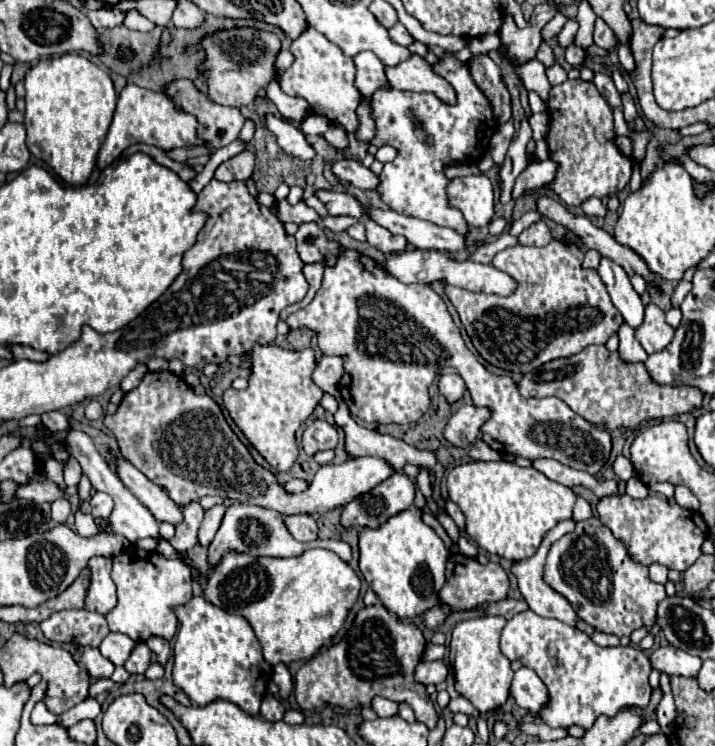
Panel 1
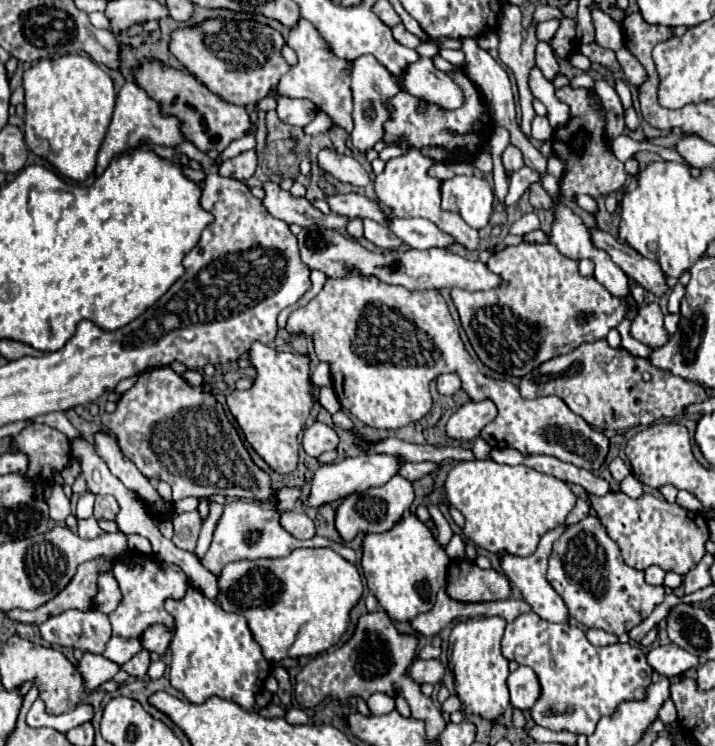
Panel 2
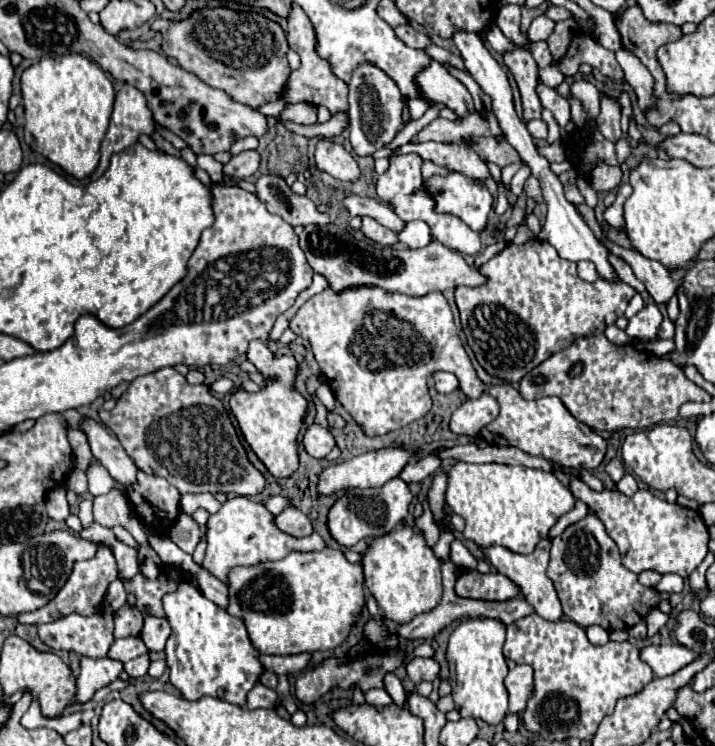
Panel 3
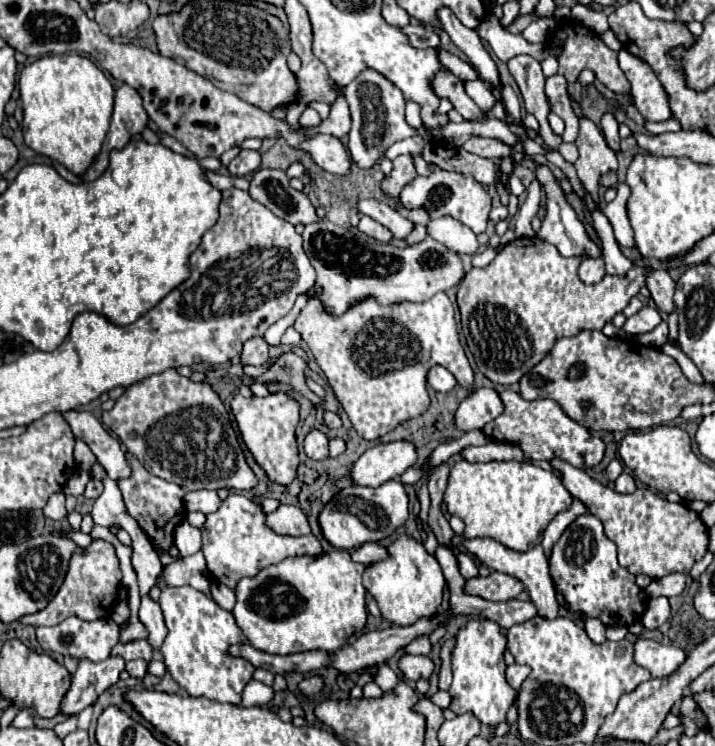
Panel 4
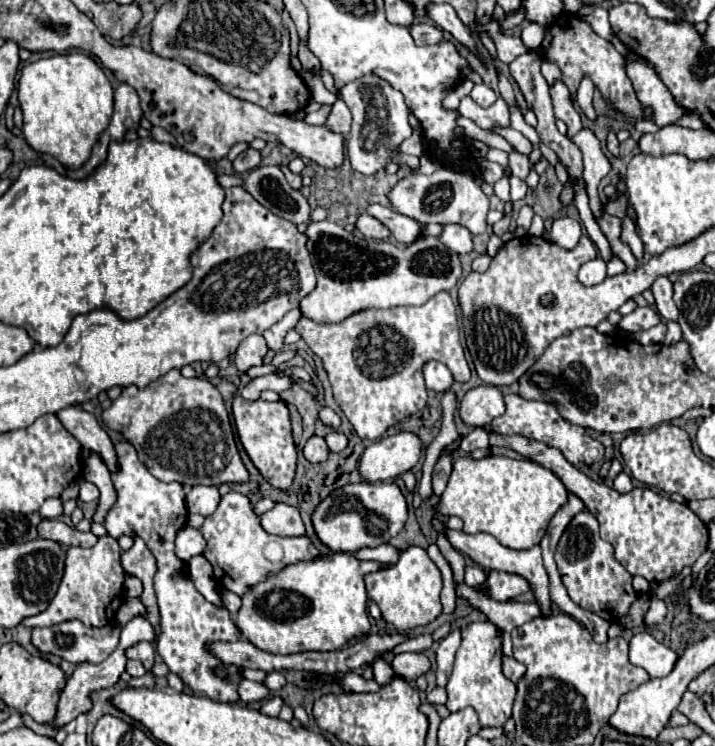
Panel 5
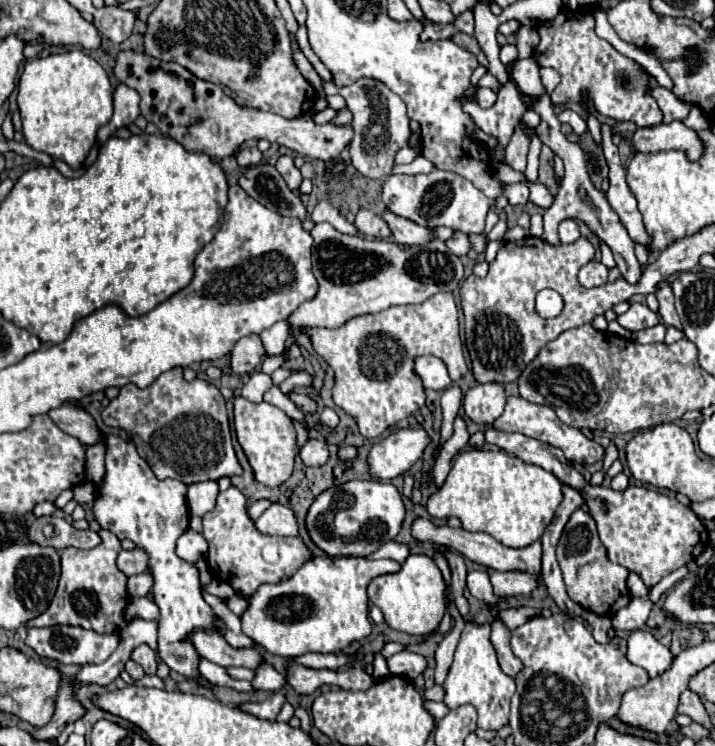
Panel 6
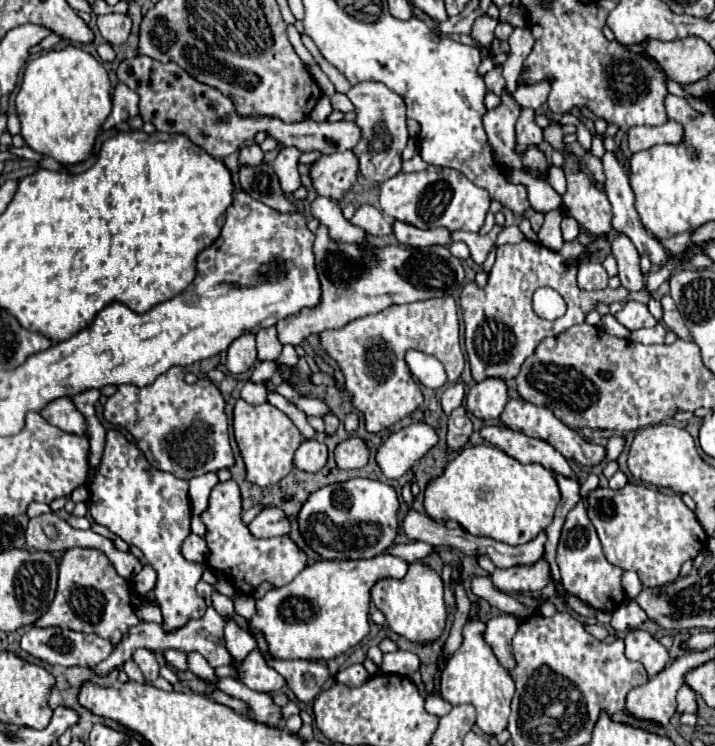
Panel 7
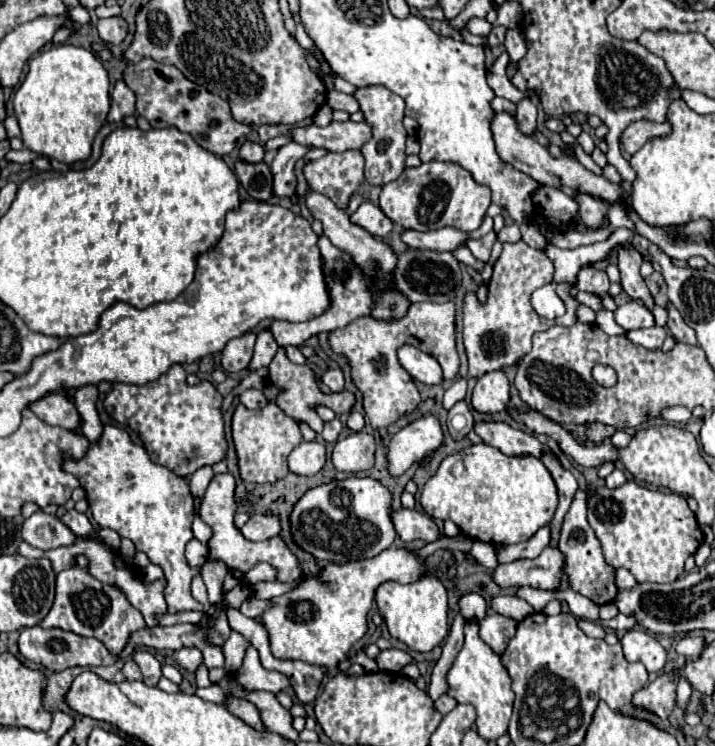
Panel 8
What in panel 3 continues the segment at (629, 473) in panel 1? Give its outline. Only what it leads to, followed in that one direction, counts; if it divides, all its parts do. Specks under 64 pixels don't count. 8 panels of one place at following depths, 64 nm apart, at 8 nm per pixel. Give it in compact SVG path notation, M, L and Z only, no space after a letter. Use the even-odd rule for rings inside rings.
M614 458L614 460L610 460L610 462L606 464L606 472L610 474L610 478L612 478L614 482L618 482L618 480L624 476L624 464L622 464L618 458Z

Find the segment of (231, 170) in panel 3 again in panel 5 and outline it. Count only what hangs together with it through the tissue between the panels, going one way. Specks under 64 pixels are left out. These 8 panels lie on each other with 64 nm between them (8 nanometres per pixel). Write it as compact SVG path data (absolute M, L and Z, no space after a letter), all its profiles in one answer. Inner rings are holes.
M248 148L234 160L234 170L236 172L248 172L260 164L260 152L254 148Z

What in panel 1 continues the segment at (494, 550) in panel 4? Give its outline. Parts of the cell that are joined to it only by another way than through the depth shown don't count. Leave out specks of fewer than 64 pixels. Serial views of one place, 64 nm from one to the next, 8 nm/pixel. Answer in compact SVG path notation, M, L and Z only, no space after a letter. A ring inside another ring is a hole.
M564 520L564 522L556 524L556 528L552 528L552 530L544 536L544 540L542 540L538 552L536 552L532 558L516 560L516 562L512 562L512 568L510 568L510 570L514 572L514 576L516 576L516 580L518 580L518 588L520 588L522 596L524 596L526 604L530 606L530 610L536 612L536 614L540 614L540 616L544 616L544 618L556 618L556 620L560 620L560 622L564 622L564 624L568 624L568 626L576 626L578 616L576 616L574 608L568 604L568 600L564 600L564 596L560 596L556 590L552 590L552 588L542 580L542 574L544 574L544 562L546 562L548 548L550 548L558 538L562 538L564 534L568 534L568 532L572 532L572 530L574 530L574 520Z

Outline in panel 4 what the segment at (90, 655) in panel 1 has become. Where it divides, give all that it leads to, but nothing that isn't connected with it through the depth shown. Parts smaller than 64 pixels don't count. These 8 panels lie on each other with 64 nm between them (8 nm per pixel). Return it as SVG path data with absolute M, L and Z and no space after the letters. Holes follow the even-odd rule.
M110 656L102 662L80 660L78 670L72 676L70 688L62 700L62 714L76 716L84 708L96 702L98 692L104 692L112 684L118 682L120 672L124 670L124 658Z

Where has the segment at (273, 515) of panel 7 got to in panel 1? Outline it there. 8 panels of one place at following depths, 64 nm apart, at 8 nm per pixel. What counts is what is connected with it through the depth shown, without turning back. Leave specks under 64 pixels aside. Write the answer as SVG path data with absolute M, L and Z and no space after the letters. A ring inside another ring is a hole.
M296 514L296 516L284 516L284 524L288 532L300 540L300 542L310 542L318 538L318 526L316 520L308 514Z

